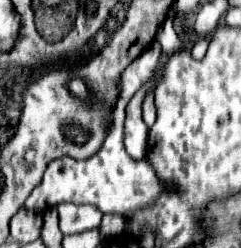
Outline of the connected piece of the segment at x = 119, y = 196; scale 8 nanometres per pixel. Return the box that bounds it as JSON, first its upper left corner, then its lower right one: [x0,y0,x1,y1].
[22,45,162,213]

